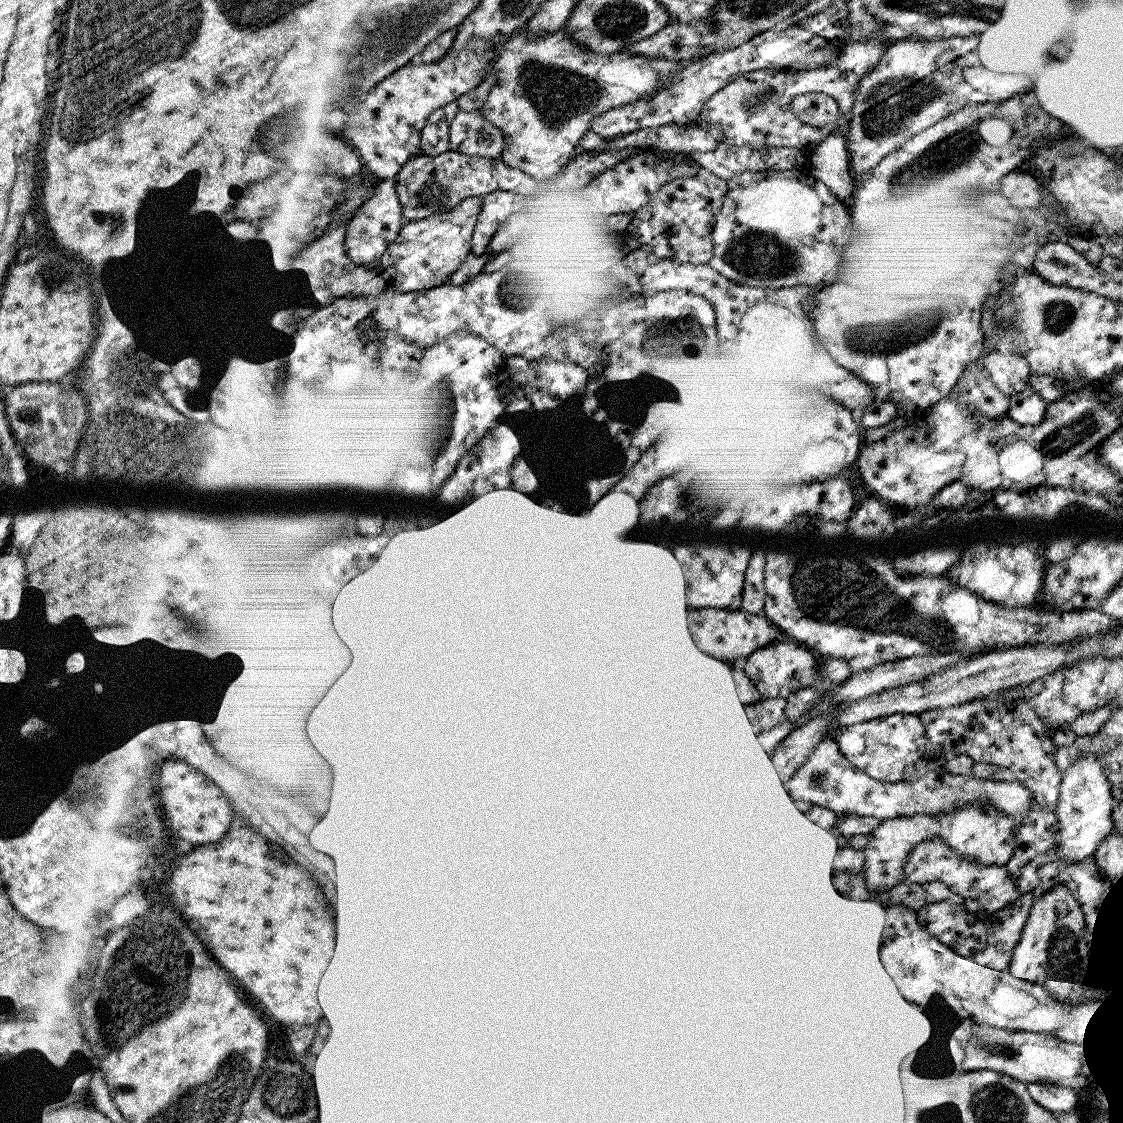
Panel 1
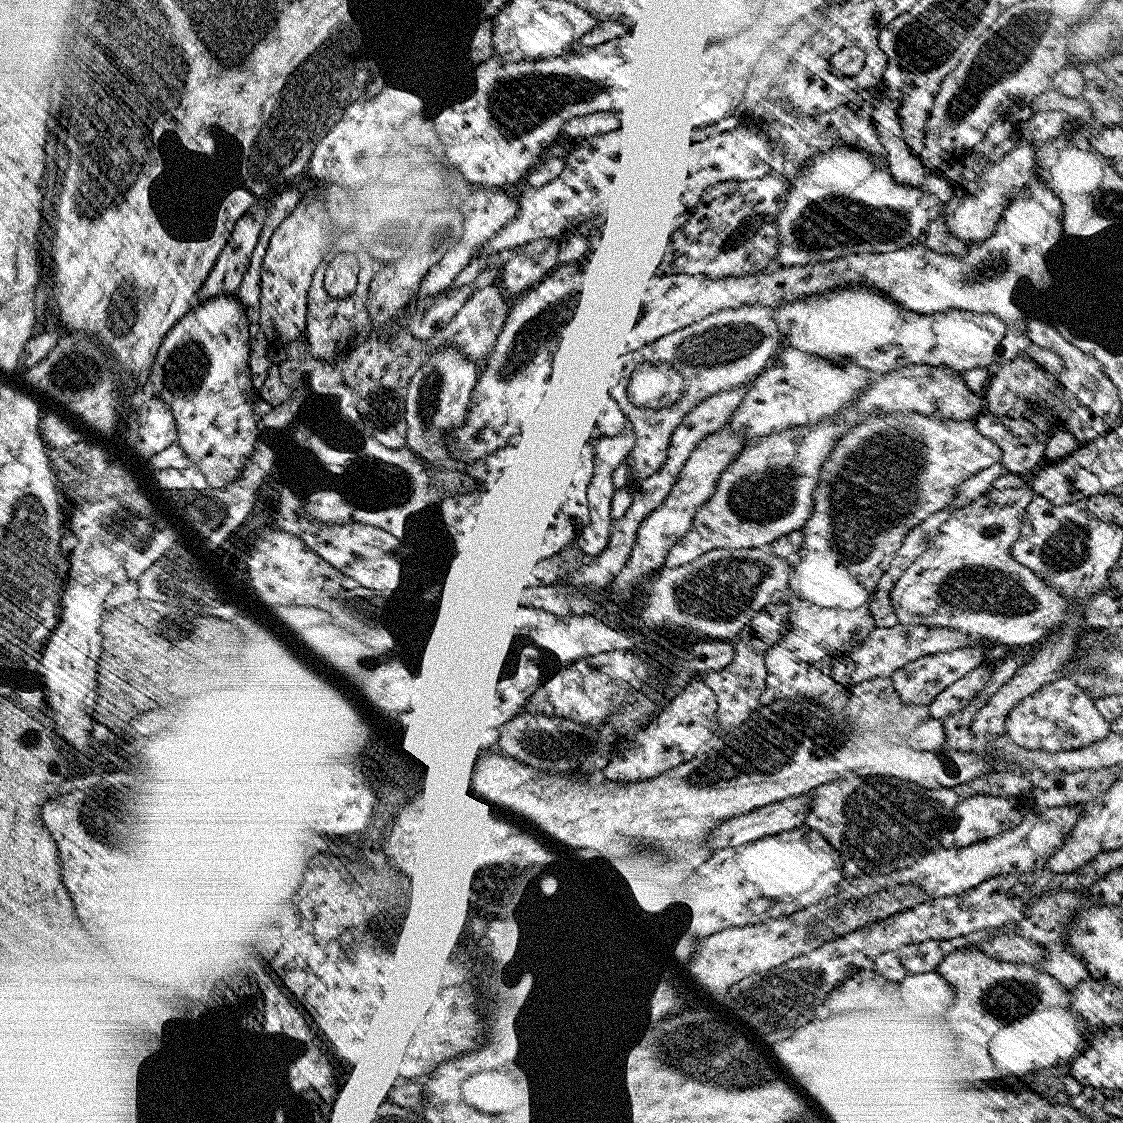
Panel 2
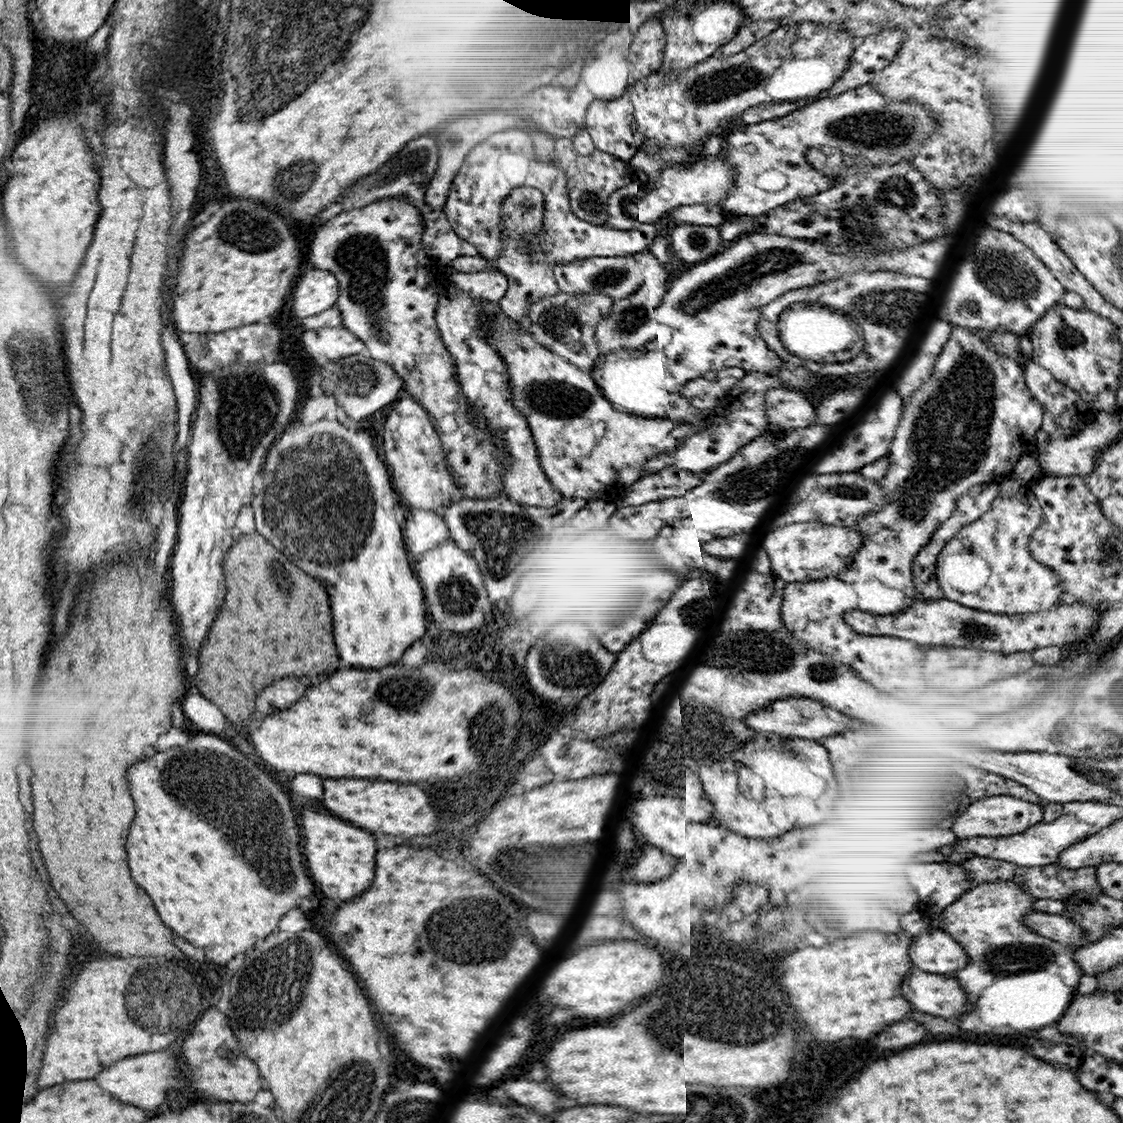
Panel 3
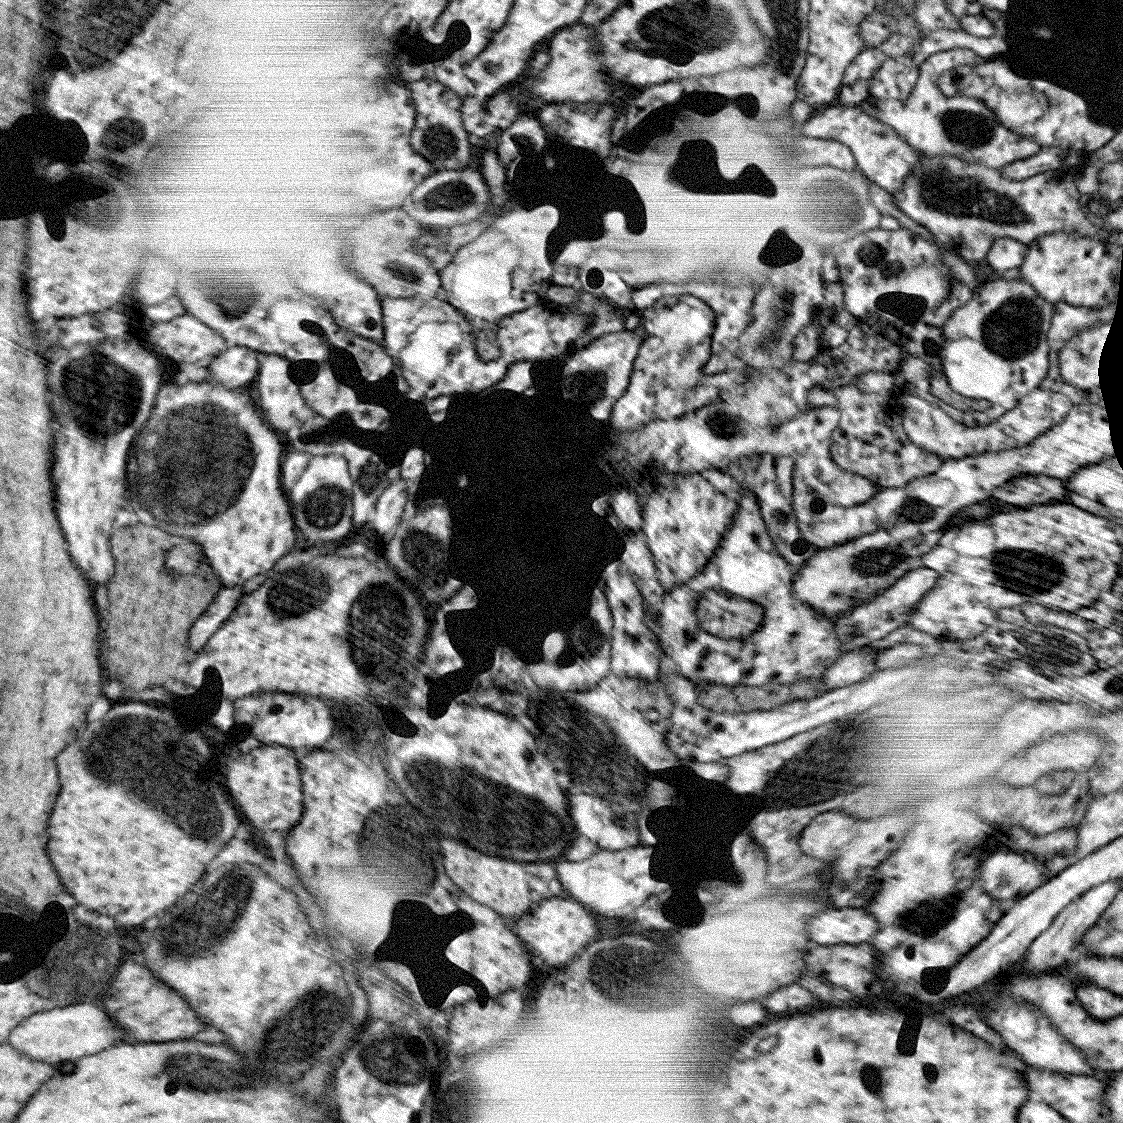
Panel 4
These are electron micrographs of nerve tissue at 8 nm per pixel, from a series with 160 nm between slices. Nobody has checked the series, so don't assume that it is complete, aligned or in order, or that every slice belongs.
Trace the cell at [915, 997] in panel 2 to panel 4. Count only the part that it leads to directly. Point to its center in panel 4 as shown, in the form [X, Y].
[838, 926]

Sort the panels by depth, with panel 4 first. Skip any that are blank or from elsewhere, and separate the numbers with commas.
4, 3, 2, 1

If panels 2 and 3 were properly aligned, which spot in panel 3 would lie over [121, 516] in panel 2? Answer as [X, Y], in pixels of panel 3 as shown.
[252, 414]

